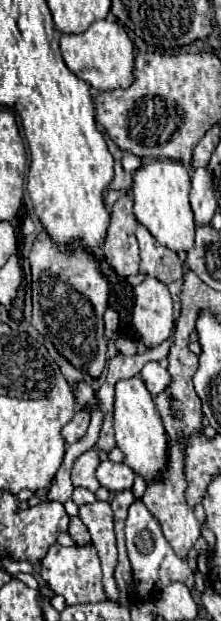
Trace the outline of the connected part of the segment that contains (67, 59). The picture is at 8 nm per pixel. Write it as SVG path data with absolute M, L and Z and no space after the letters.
M94 21L84 33L62 33L60 49L66 67L96 91L108 91L116 87L128 87L132 83L132 65L134 65L134 45L126 35L124 27L116 21Z

